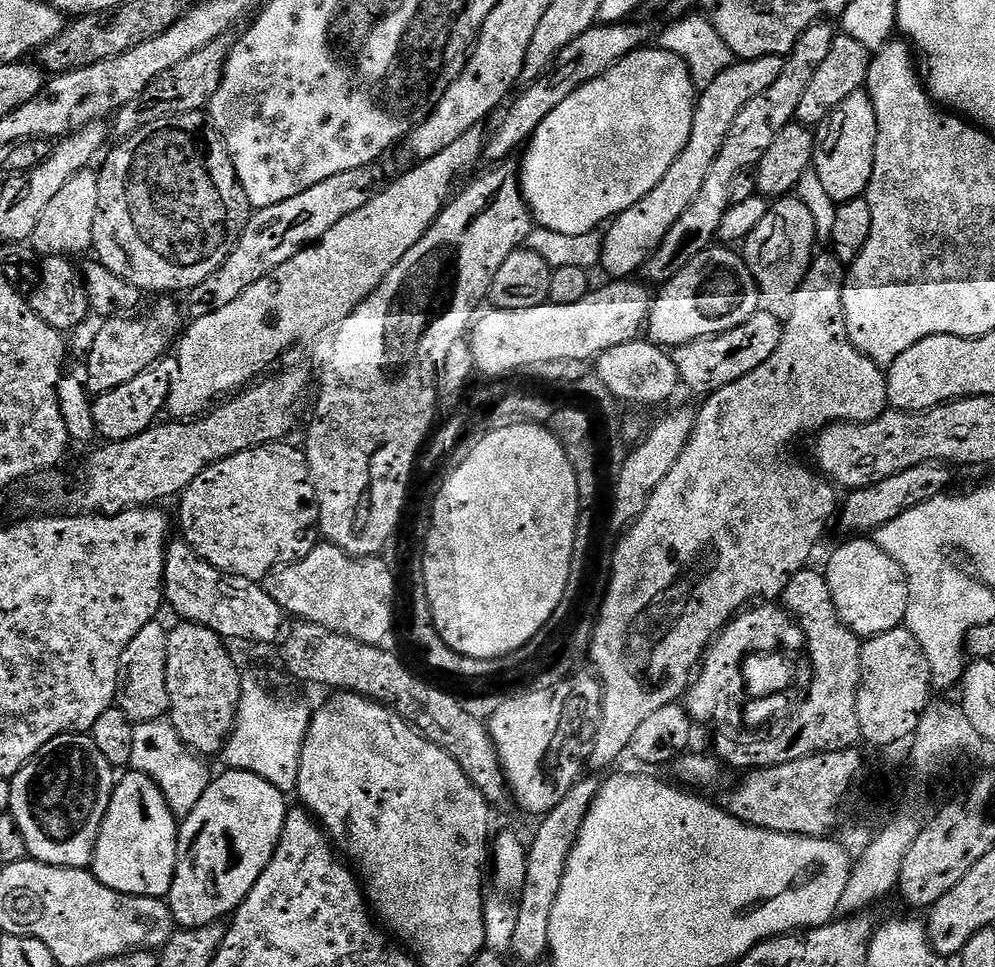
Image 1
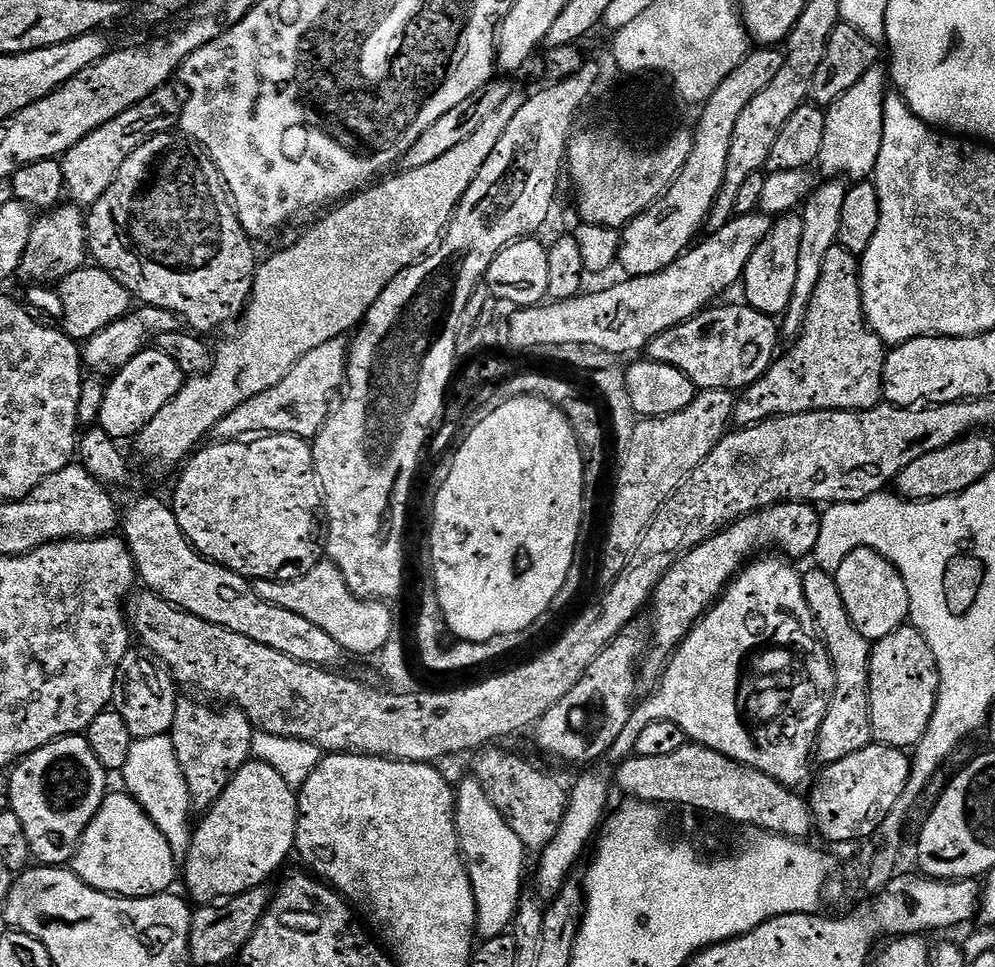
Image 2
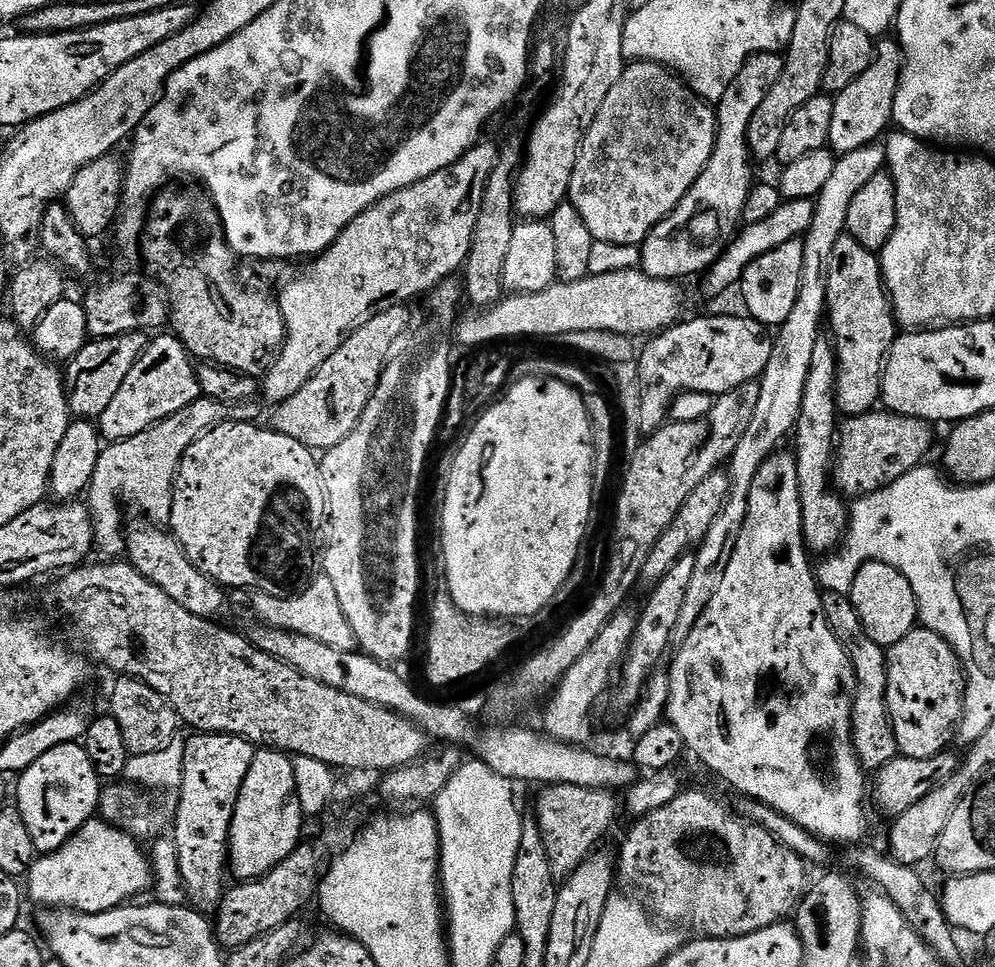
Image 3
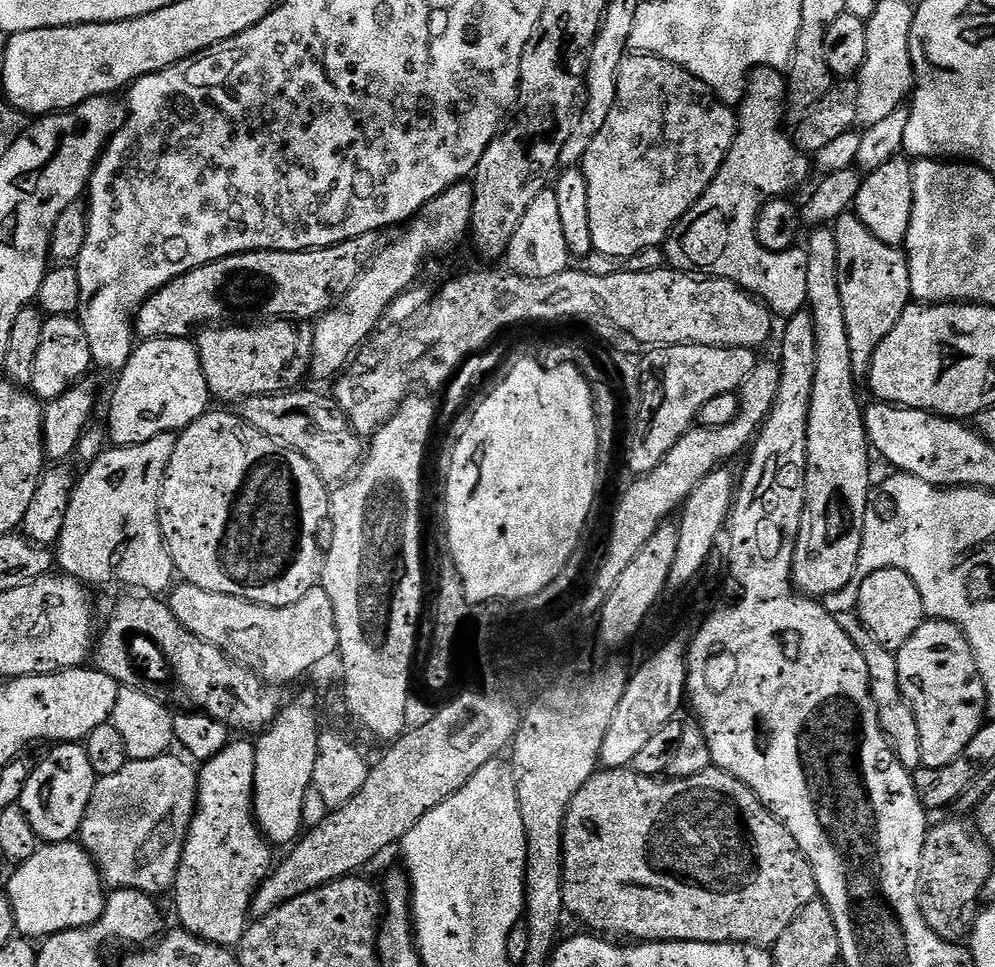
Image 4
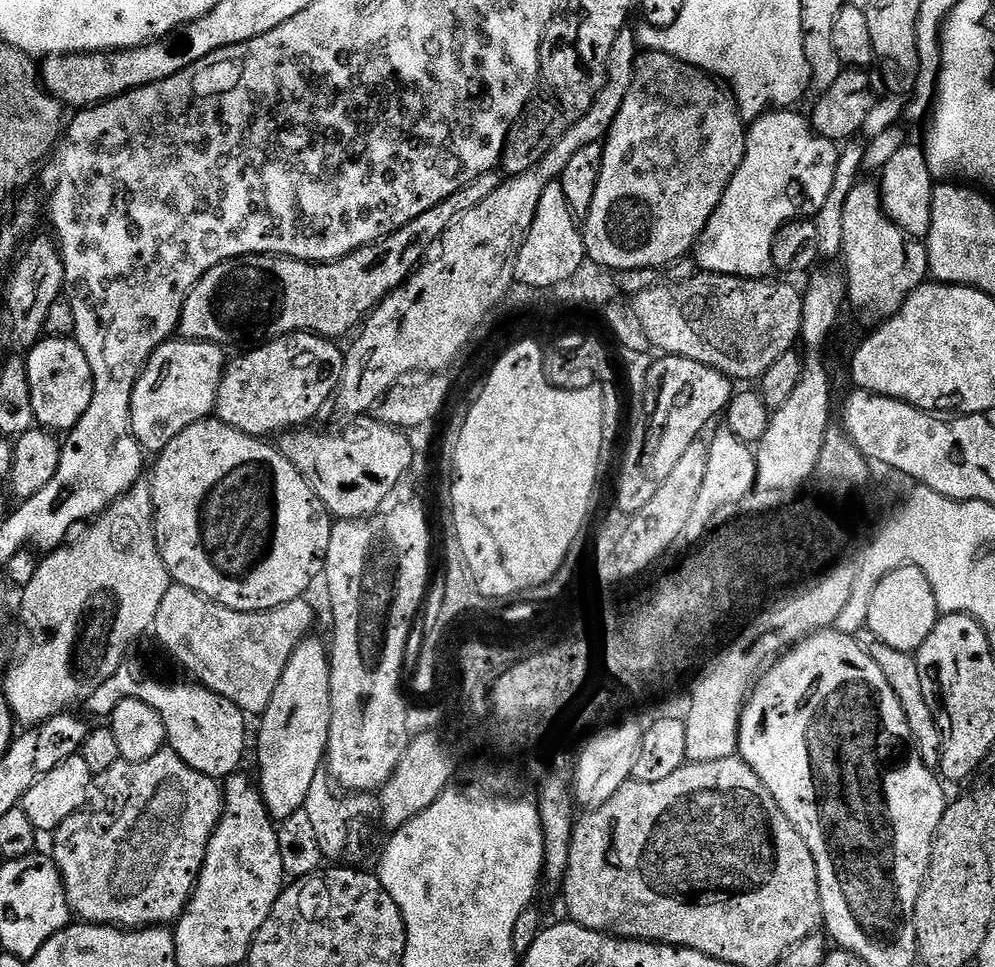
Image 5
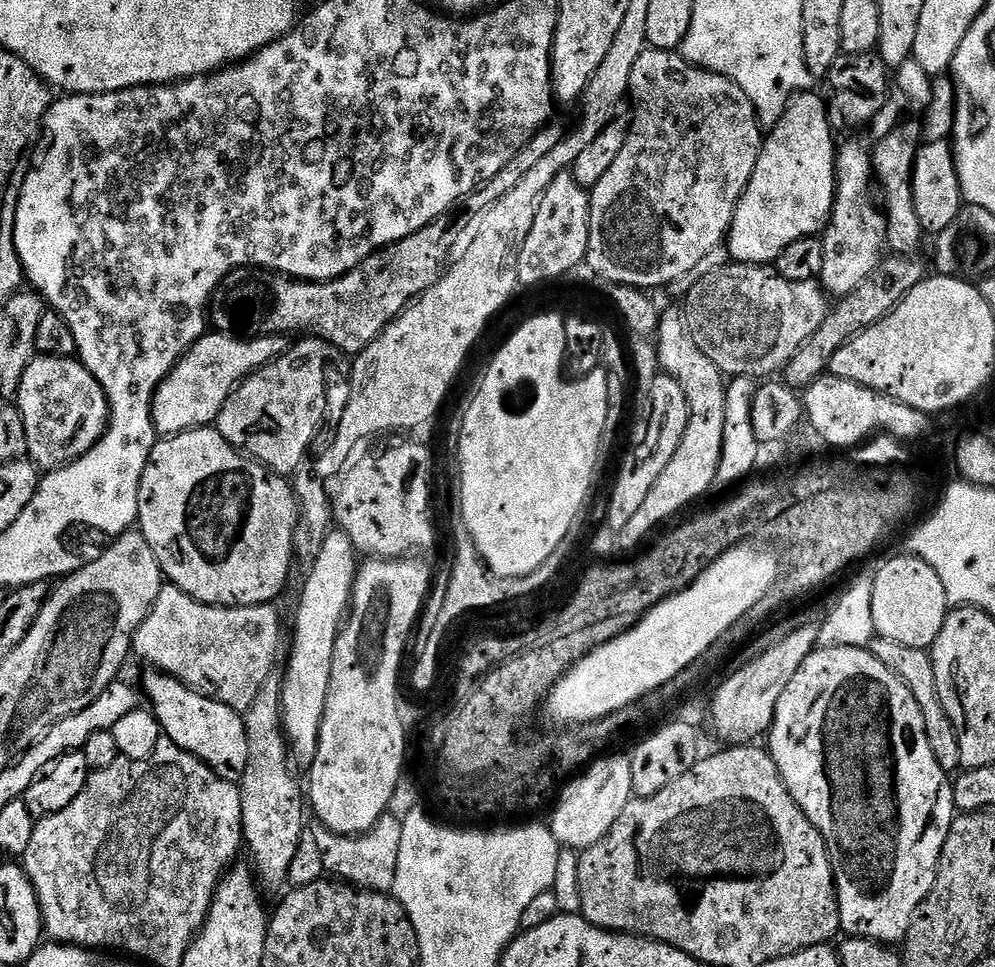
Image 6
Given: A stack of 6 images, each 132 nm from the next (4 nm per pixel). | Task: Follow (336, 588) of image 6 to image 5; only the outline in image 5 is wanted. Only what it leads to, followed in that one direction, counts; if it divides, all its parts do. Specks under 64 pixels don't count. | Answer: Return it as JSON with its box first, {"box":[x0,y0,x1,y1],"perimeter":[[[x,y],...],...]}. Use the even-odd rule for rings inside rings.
{"box":[254,640,330,821],"perimeter":[[[303,640],[294,650],[282,678],[270,698],[270,706],[259,717],[260,733],[254,736],[254,752],[260,762],[258,787],[268,815],[273,821],[290,818],[303,808],[313,779],[322,768],[330,734],[330,670],[329,649],[320,640]]]}

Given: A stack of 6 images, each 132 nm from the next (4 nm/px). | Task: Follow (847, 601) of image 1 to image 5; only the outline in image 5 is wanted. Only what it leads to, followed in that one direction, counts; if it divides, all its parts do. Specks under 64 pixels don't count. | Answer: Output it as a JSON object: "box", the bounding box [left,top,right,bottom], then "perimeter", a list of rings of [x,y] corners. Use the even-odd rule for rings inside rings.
{"box":[866,566,938,653],"perimeter":[[[905,566],[885,572],[878,582],[870,598],[866,627],[882,642],[886,642],[886,646],[915,653],[916,649],[922,646],[922,642],[930,638],[930,630],[934,630],[937,619],[938,609],[930,578],[926,578],[920,568]]]}

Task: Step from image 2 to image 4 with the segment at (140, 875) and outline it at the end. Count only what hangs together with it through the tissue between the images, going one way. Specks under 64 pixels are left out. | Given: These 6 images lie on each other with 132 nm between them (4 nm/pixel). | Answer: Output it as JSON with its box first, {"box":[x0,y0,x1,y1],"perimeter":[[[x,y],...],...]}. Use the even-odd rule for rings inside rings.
{"box":[6,839,106,938],"perimeter":[[[75,839],[63,840],[60,844],[44,844],[36,849],[36,853],[29,860],[15,865],[13,872],[16,873],[9,878],[6,891],[10,898],[16,930],[21,937],[47,938],[71,928],[89,928],[91,924],[96,924],[104,913],[106,885],[100,879],[100,870],[90,853]]]}

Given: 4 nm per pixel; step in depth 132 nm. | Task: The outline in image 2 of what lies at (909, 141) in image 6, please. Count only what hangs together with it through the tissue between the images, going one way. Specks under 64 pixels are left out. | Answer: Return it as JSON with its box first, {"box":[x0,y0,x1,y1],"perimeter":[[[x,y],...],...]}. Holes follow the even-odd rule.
{"box":[734,246,886,426],"perimeter":[[[837,246],[826,253],[808,317],[791,344],[792,349],[768,367],[761,380],[739,393],[734,417],[737,425],[751,426],[773,416],[821,410],[861,412],[881,403],[886,346],[864,319],[860,262],[850,250]]]}

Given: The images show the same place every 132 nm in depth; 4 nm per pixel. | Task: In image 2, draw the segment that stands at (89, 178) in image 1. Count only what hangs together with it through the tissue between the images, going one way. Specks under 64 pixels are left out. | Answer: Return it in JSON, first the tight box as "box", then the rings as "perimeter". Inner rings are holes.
{"box":[18,202,90,286],"perimeter":[[[72,202],[61,203],[41,216],[44,217],[41,220],[39,217],[30,230],[30,242],[26,242],[18,276],[19,279],[32,280],[28,282],[36,286],[56,286],[74,274],[74,270],[85,267],[90,256],[88,225],[85,213]]]}

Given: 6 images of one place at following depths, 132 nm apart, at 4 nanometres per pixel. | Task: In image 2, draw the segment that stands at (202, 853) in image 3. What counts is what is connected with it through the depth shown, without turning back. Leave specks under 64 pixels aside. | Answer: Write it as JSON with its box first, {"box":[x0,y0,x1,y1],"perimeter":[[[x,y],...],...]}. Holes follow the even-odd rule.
{"box":[170,699,254,814],"perimeter":[[[177,699],[174,722],[170,729],[174,754],[178,754],[178,766],[182,766],[182,774],[186,774],[192,807],[200,814],[207,812],[214,802],[218,802],[222,790],[230,786],[234,774],[238,774],[238,770],[242,770],[242,766],[253,759],[254,729],[248,715],[231,706],[208,704]]]}

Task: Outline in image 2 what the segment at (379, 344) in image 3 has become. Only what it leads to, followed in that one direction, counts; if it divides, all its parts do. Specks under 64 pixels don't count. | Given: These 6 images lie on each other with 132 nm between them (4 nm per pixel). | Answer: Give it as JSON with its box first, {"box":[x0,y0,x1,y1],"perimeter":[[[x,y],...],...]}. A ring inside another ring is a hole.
{"box":[211,336,349,442],"perimeter":[[[343,336],[330,342],[322,342],[318,350],[310,350],[306,358],[298,361],[294,370],[290,370],[290,374],[286,374],[286,378],[282,378],[278,386],[262,390],[262,394],[250,398],[250,402],[242,402],[238,410],[226,414],[222,422],[214,426],[211,435],[220,442],[240,442],[245,438],[259,437],[261,434],[297,436],[311,441],[332,415],[338,393],[345,387],[349,347],[349,341]]]}

